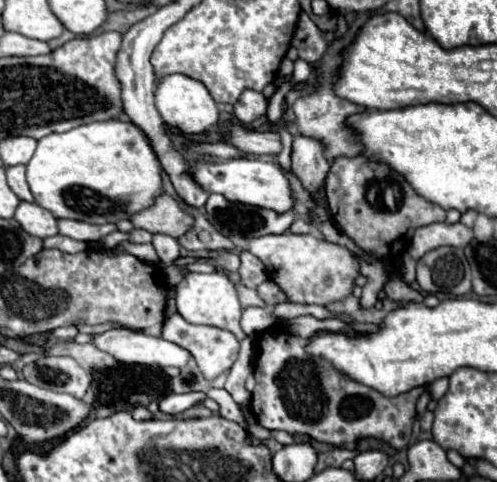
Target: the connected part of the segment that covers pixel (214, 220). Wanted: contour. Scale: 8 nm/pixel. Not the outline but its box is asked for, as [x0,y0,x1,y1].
[205,193,293,237]

